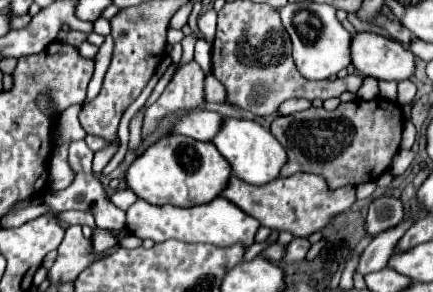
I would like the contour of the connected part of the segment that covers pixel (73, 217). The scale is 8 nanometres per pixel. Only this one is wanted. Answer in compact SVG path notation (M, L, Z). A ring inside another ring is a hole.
M89 211L61 212L61 219L67 221L69 225L89 225L91 229L95 229L95 219L93 219L93 213Z

